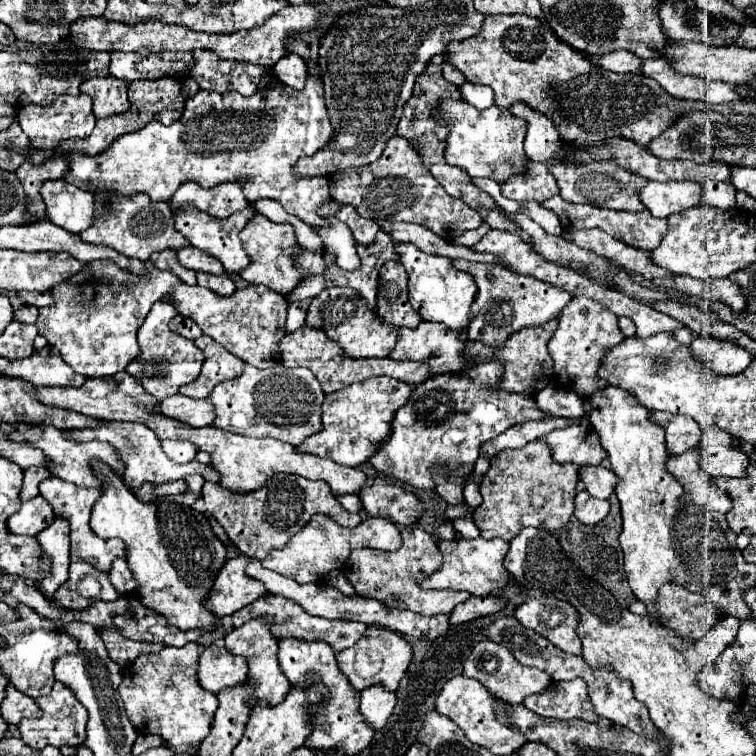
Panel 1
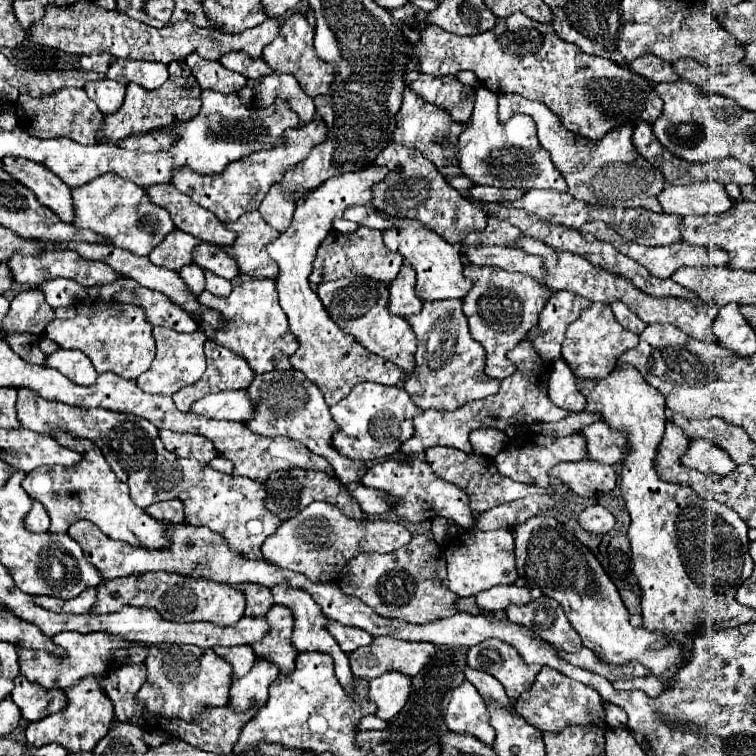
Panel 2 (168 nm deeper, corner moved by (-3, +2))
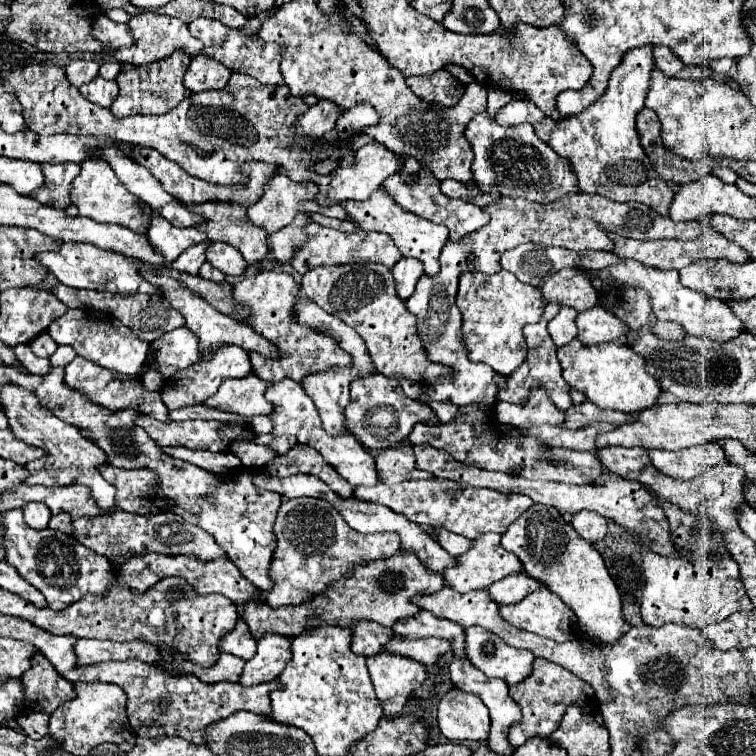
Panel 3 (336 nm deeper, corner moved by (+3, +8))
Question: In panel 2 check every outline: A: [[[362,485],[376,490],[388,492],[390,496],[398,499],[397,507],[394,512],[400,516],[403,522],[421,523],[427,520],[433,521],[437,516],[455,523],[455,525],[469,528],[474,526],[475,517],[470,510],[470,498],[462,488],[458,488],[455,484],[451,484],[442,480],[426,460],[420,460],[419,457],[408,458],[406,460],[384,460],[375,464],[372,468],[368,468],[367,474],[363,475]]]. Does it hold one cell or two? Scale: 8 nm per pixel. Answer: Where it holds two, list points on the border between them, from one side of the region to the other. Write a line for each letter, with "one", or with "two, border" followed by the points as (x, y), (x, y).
A: one

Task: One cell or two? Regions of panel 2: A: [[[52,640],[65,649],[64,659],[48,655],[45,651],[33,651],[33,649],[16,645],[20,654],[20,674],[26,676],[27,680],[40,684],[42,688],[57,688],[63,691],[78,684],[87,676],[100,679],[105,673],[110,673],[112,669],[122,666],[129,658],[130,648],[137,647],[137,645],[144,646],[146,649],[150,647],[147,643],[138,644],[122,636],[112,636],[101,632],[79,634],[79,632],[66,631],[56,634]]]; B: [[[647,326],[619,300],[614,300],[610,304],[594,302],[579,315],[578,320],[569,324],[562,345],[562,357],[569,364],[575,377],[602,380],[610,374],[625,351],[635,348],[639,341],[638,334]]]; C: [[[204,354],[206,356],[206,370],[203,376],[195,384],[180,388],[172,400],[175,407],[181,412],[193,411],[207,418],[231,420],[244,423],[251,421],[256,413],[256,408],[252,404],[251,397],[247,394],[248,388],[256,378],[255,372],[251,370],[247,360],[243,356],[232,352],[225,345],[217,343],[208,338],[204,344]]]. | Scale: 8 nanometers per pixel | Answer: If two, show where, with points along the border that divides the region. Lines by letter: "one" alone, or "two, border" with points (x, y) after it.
A: one
B: two, border (609, 304), (614, 317), (626, 329), (633, 331), (637, 335)
C: two, border (245, 390), (235, 389), (211, 392), (197, 399), (192, 404), (192, 410)

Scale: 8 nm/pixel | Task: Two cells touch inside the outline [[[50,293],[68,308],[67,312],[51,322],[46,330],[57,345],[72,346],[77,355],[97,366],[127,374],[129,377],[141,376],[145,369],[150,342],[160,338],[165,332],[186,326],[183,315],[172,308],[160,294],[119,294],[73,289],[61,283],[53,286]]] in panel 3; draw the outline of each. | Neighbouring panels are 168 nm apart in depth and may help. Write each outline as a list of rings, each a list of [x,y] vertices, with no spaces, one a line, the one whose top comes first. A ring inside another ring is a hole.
[[[61,283],[53,286],[50,293],[56,296],[67,308],[93,309],[98,312],[111,313],[113,317],[117,317],[118,321],[125,323],[125,326],[129,327],[130,331],[145,343],[153,342],[165,332],[186,326],[183,315],[172,308],[171,304],[160,294],[142,292],[119,294],[100,290],[73,289]]]
[[[68,308],[63,316],[51,322],[46,331],[57,345],[74,347],[77,355],[106,370],[127,374],[129,377],[138,377],[145,369],[149,343],[142,341],[125,326],[125,323],[118,321],[111,313]]]

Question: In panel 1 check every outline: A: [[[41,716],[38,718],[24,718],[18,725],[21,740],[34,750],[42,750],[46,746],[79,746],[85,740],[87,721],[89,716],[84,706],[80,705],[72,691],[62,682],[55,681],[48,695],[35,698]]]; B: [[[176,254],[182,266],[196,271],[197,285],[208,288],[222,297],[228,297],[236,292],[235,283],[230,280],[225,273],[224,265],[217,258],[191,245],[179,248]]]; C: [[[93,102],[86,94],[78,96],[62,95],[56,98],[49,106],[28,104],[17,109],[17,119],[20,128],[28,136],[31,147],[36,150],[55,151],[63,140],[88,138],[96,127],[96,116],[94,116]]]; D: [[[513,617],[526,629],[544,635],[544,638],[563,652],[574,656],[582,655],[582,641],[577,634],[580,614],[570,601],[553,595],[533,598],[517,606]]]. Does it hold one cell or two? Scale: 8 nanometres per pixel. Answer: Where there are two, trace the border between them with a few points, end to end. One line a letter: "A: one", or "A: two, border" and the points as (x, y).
A: one
B: two, border (196, 271), (210, 273), (224, 273)
C: one
D: one

